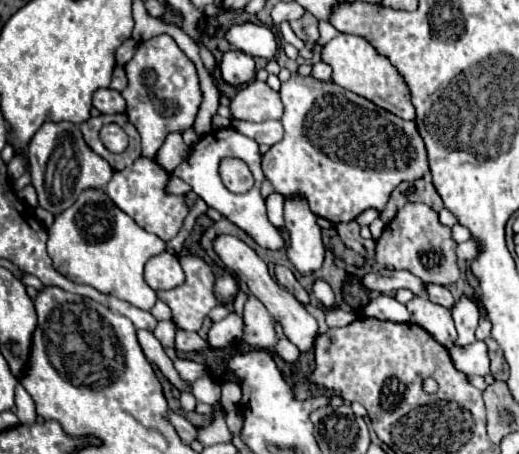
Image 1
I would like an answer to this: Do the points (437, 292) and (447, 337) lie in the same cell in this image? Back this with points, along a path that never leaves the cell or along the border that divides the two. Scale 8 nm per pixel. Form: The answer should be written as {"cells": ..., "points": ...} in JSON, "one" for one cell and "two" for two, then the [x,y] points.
{"cells":"two","points":[[423,293],[429,301],[443,307],[448,307],[451,310]]}

